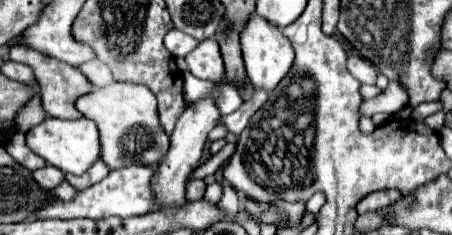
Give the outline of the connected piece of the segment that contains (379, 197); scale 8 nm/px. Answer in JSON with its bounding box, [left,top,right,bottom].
[356,189,402,215]

